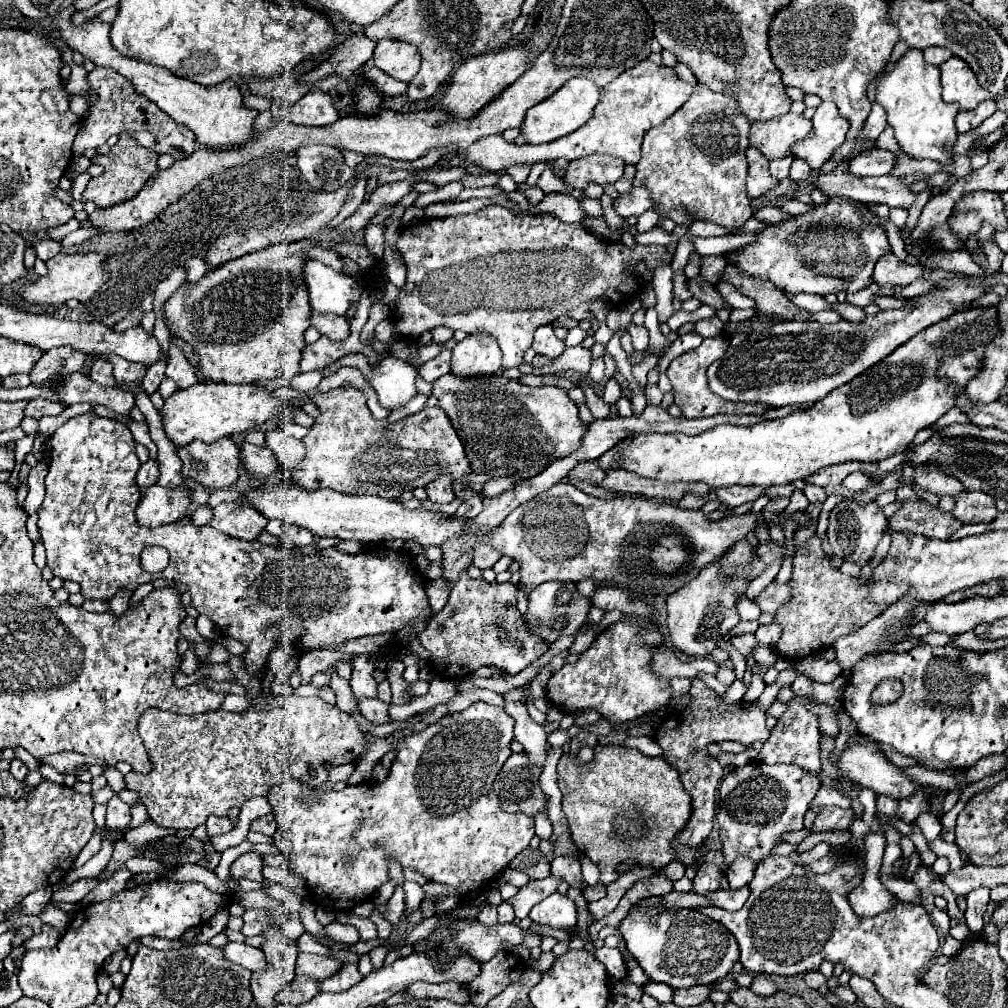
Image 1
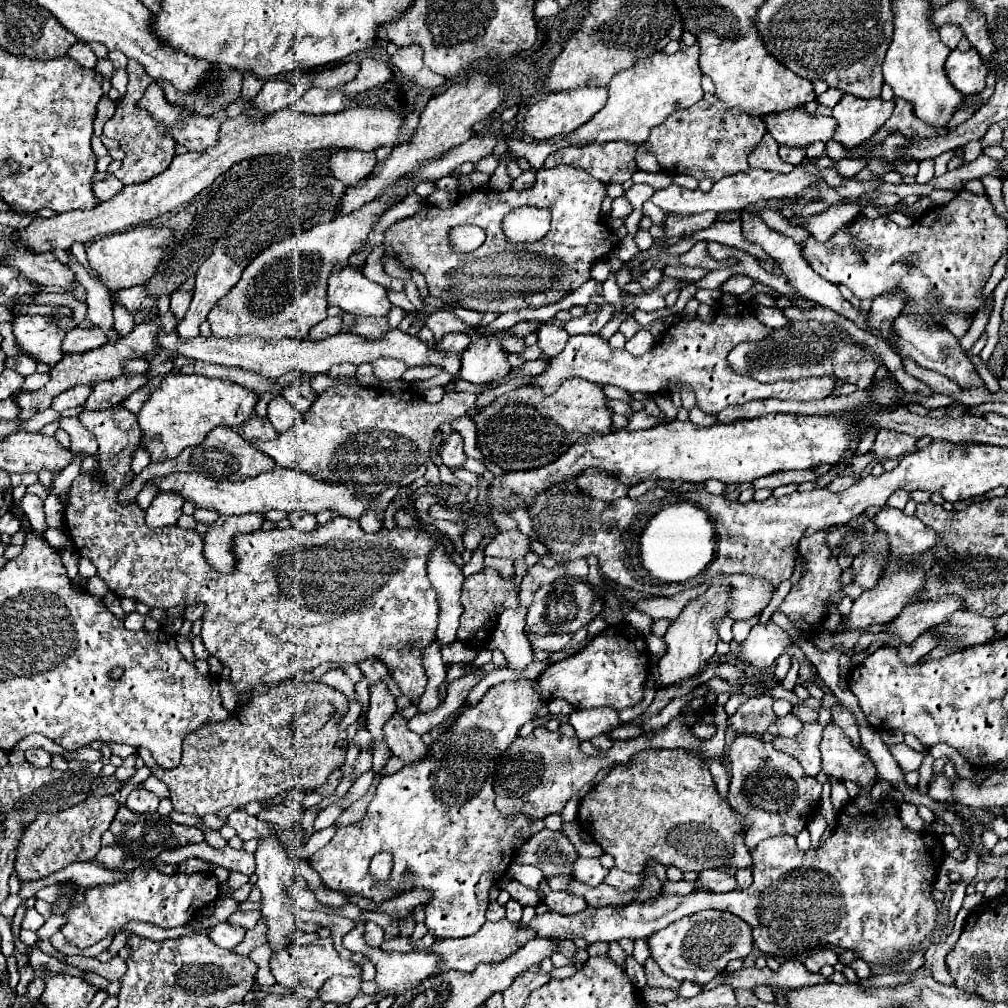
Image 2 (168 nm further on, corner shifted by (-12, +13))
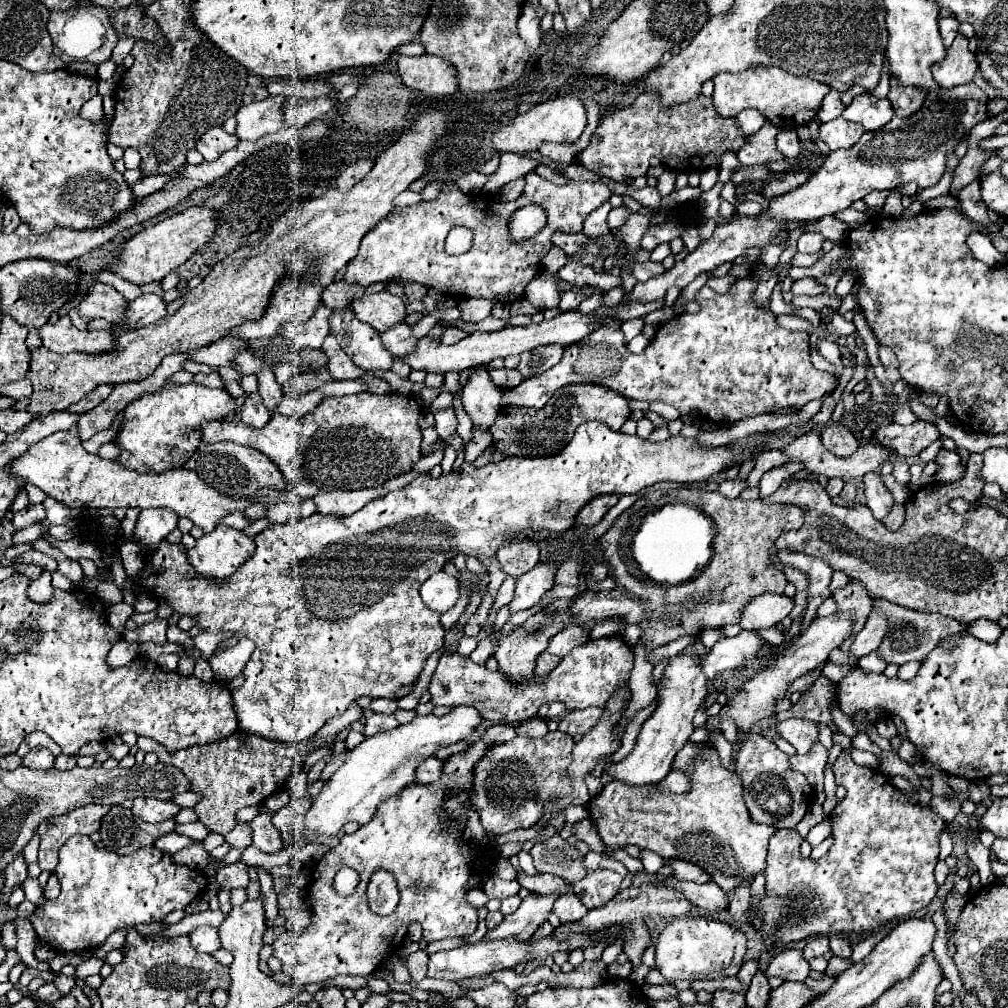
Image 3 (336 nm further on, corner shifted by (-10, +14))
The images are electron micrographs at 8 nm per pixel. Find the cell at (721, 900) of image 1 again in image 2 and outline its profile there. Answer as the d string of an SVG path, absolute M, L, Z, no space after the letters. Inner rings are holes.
M725 869L701 871L697 883L707 891L735 891L737 889L737 879Z

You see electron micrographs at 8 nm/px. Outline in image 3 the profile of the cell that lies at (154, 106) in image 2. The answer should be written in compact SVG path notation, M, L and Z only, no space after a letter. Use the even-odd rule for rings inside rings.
M217 126L217 128L211 128L211 130L205 132L205 136L197 142L197 150L203 154L203 158L205 158L207 162L213 162L213 160L217 160L223 152L235 148L237 142L239 142L239 140L237 140L235 136L227 134L223 128Z

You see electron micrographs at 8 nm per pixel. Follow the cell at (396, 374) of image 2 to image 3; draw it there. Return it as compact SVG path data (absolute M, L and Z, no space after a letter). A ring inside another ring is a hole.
M347 306L331 312L331 334L339 340L341 350L363 370L391 370L393 356L383 348L373 326L355 318Z

